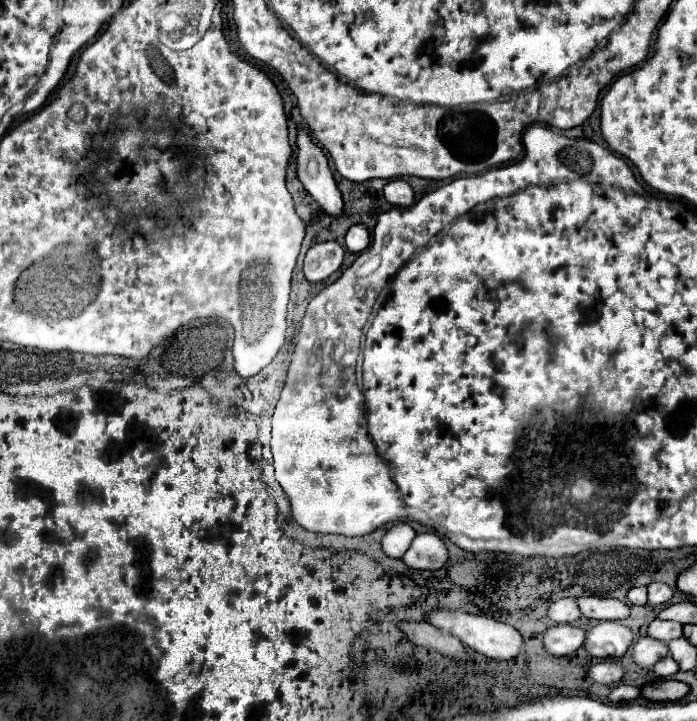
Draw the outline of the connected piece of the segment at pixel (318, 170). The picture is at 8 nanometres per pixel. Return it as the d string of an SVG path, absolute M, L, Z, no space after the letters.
M298 130L296 138L296 174L310 196L318 206L332 216L338 216L342 210L342 196L334 182L332 170L320 146L316 146L306 130Z

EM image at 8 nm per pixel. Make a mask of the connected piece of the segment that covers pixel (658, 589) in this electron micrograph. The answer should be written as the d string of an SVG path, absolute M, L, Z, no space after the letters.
M652 582L648 586L648 602L654 604L654 606L668 602L672 598L672 594L674 594L672 588L668 584L664 584L664 582Z

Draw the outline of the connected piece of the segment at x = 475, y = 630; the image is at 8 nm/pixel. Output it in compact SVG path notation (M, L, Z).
M432 610L426 620L434 626L438 626L442 632L448 632L456 638L460 638L460 642L464 642L466 646L470 646L472 650L484 654L490 660L510 660L516 658L520 648L522 648L522 636L516 628L512 628L510 624L498 622L494 618L488 616L478 616L478 614L468 614L468 612L460 612L460 610Z

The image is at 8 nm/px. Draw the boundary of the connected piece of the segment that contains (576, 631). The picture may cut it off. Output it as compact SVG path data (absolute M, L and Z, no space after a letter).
M562 624L548 628L544 634L544 648L554 656L568 656L584 644L586 632L578 626Z

